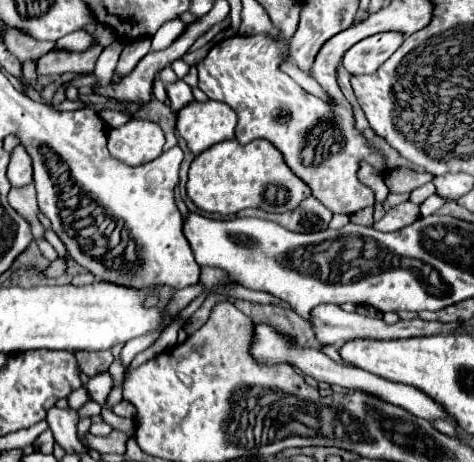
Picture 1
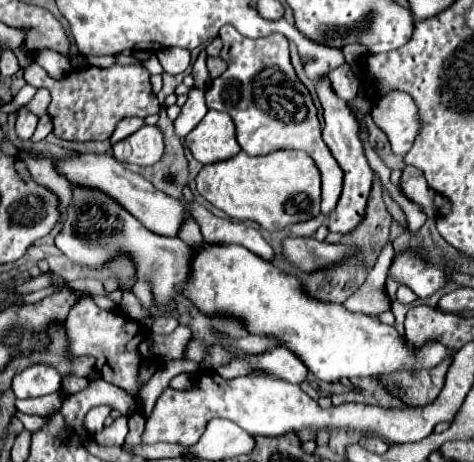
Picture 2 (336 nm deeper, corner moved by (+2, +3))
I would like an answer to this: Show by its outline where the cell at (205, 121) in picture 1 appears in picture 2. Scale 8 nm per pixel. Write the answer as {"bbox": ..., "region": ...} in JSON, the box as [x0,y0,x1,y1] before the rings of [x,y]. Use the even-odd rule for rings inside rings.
{"bbox":[184,111,240,165],"region":[[[208,111],[204,119],[186,135],[184,145],[202,165],[230,159],[240,151],[234,121],[222,111]]]}

